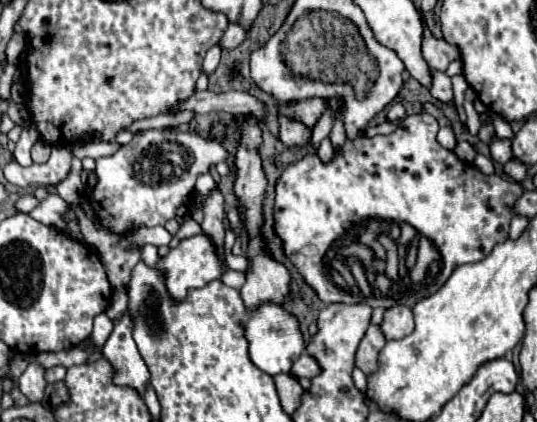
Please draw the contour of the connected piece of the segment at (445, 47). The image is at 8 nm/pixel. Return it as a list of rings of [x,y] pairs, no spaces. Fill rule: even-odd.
[[[422,20],[424,24],[424,34],[422,34],[422,58],[426,60],[428,68],[436,68],[436,70],[446,70],[448,64],[452,60],[458,60],[460,58],[460,52],[456,50],[456,46],[448,44],[446,40],[436,40],[432,36],[432,32],[428,30],[426,22]]]

